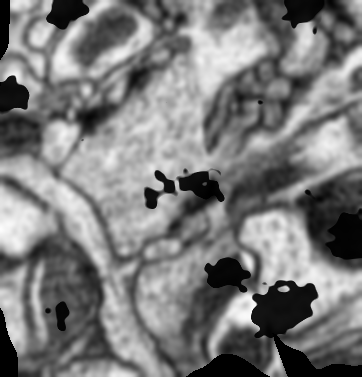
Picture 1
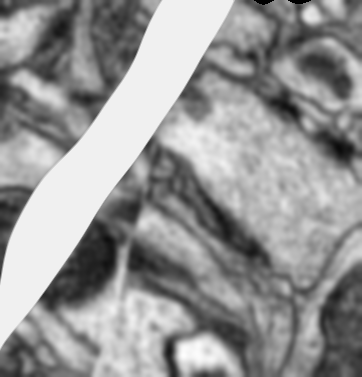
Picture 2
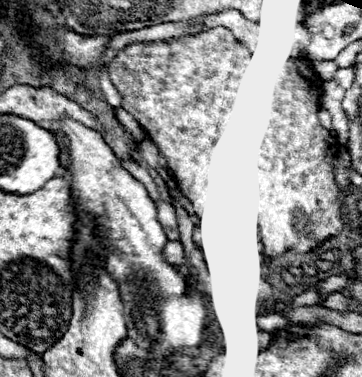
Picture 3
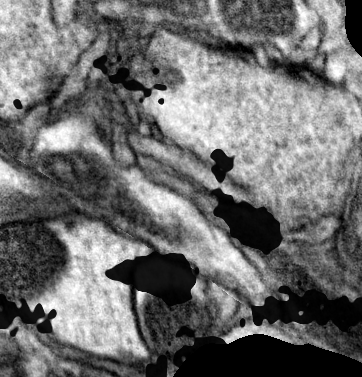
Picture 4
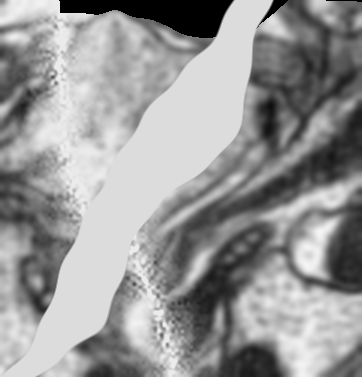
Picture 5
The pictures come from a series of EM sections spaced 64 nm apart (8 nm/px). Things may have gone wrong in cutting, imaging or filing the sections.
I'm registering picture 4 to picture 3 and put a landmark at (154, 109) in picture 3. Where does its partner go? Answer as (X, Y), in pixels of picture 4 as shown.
(265, 188)

